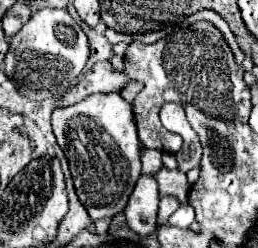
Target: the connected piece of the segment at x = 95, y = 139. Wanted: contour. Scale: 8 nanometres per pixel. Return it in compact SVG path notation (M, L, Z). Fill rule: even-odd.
M93 94L51 114L53 134L67 156L75 192L89 218L113 218L123 212L141 176L141 144L131 106L119 94ZM85 116L85 118L79 118Z

